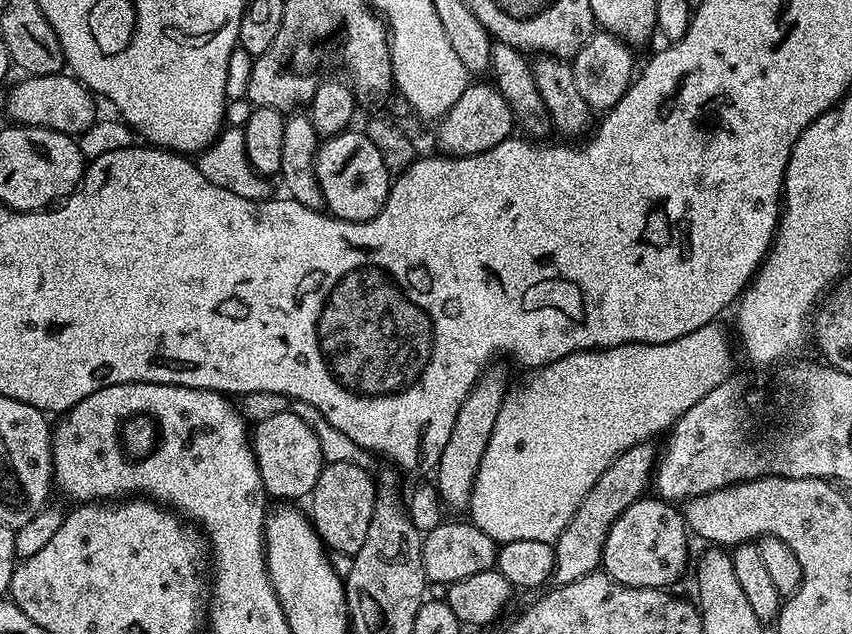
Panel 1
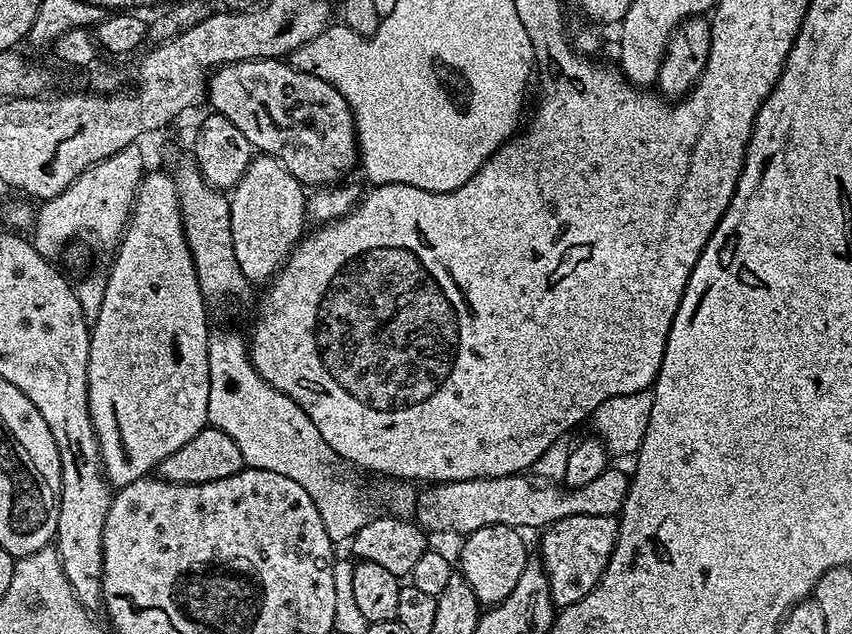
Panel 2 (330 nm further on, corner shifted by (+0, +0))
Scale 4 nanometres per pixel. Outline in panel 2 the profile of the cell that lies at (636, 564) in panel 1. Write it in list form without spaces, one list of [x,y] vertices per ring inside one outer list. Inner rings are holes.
[[[571,516],[543,529],[538,559],[548,575],[552,603],[557,609],[586,598],[598,586],[610,562],[619,529],[619,519],[614,516]]]

